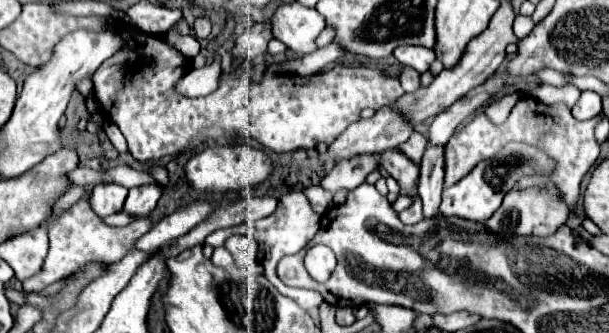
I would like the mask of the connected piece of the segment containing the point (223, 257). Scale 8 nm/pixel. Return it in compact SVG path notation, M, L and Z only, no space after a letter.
M219 246L219 248L215 248L215 252L213 252L213 256L211 256L211 262L215 264L215 266L229 266L231 262L233 262L233 258L231 258L231 254L223 248L223 246Z

